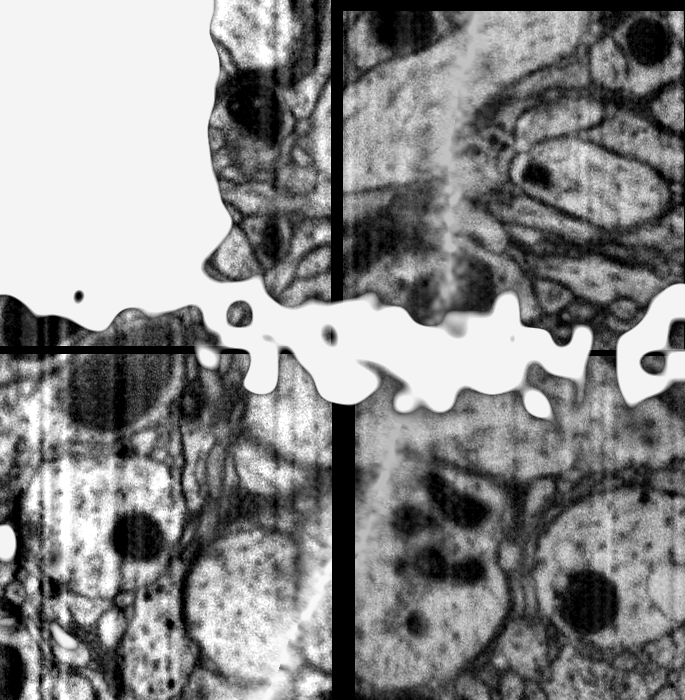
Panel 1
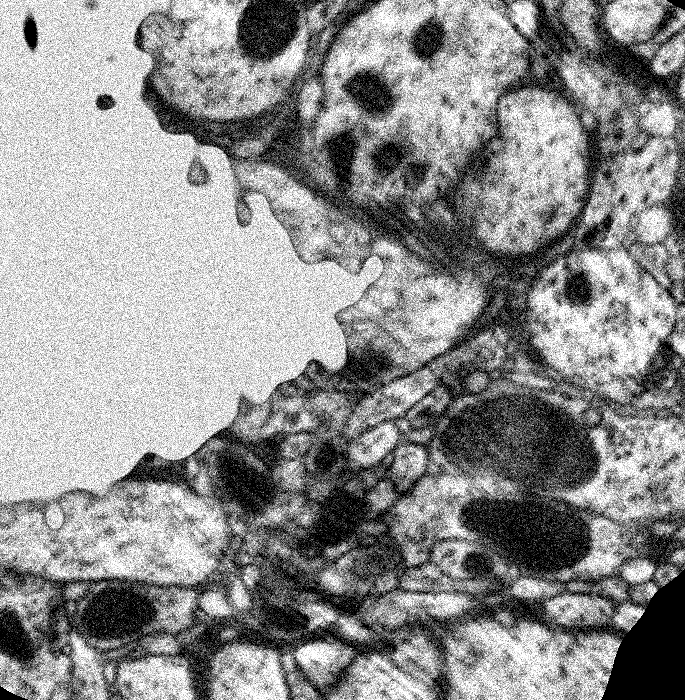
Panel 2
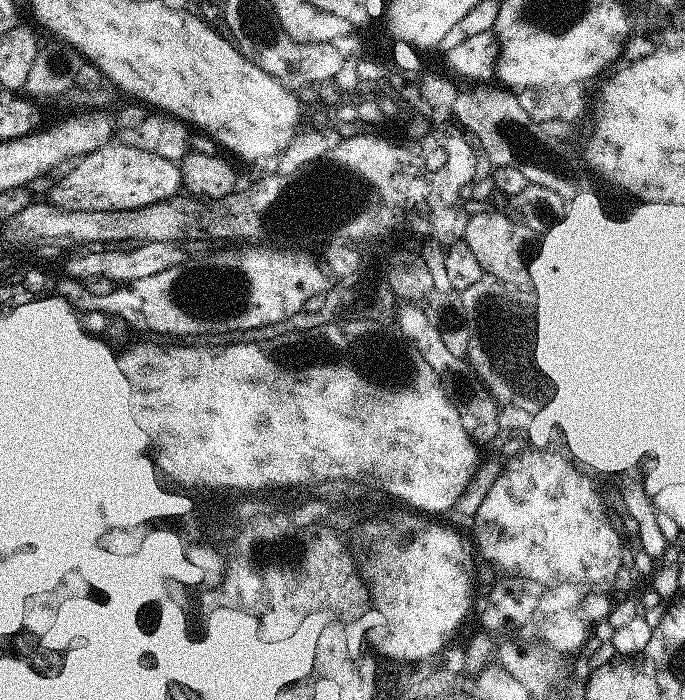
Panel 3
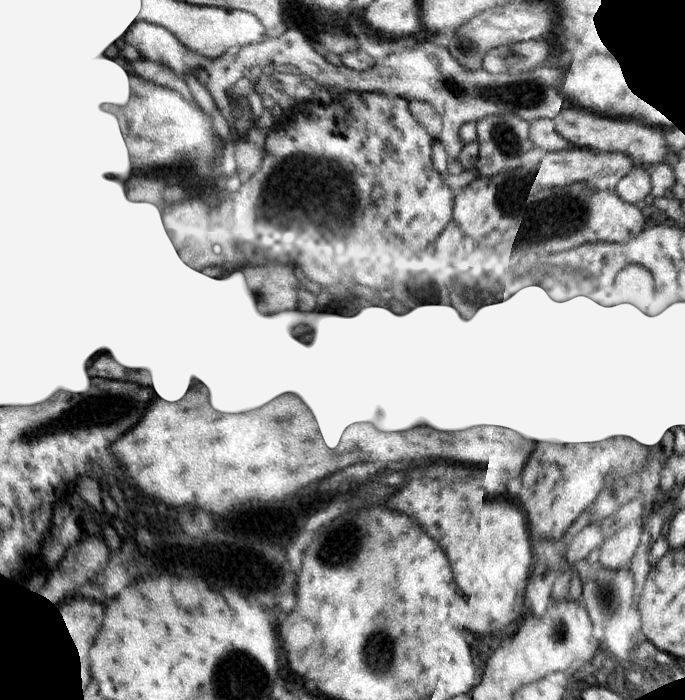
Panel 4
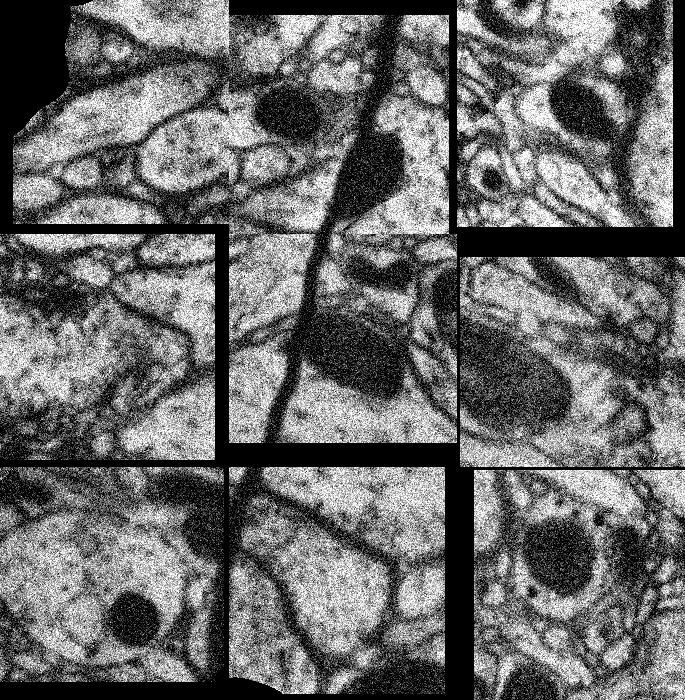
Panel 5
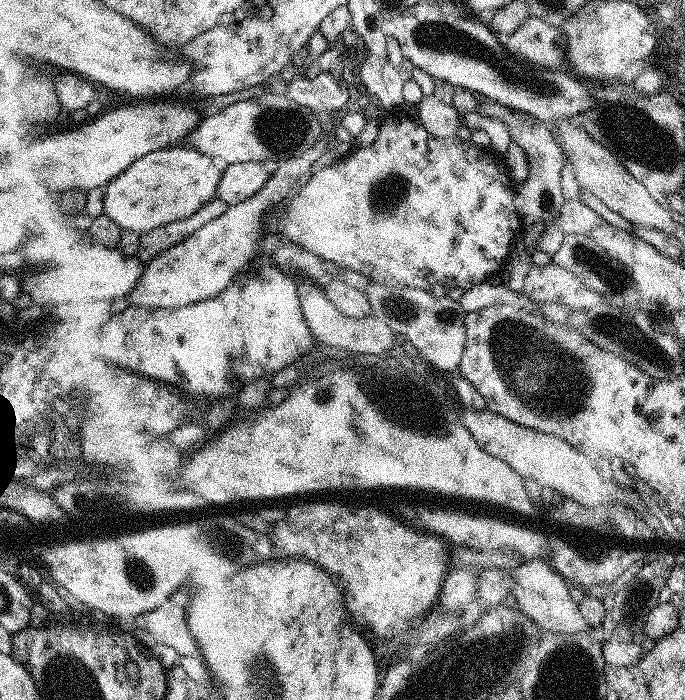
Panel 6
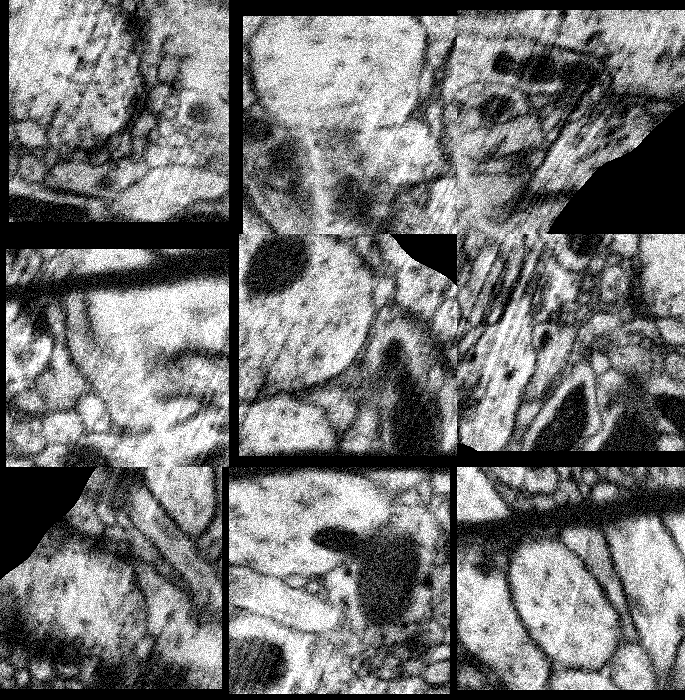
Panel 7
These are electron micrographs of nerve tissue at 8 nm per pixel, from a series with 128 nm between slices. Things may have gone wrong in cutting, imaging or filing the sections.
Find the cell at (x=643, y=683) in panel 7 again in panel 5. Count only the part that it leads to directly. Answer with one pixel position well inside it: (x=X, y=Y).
(x=262, y=166)

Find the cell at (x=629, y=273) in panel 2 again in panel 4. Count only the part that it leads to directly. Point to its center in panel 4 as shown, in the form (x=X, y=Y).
(x=572, y=459)

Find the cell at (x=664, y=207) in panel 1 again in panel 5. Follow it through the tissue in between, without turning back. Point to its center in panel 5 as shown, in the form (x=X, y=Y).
(x=186, y=153)

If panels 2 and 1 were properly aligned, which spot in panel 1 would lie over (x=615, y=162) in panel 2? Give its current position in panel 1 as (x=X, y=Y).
(x=182, y=660)

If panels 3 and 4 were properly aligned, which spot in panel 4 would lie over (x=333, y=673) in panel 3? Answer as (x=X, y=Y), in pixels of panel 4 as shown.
(x=430, y=627)

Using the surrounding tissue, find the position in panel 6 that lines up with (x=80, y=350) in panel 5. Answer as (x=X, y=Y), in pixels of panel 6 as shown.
(x=50, y=376)

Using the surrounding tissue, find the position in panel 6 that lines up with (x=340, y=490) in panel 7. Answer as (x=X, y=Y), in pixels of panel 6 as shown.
(x=508, y=539)

